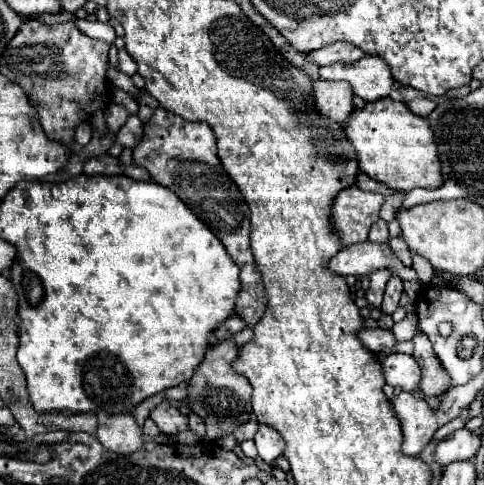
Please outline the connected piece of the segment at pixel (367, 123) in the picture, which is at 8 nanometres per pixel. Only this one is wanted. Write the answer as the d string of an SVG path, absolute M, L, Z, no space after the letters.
M392 98L368 102L362 110L354 110L346 134L358 152L358 164L366 176L400 192L410 192L414 188L434 190L442 186L444 178L434 132L428 120L412 114L404 102Z

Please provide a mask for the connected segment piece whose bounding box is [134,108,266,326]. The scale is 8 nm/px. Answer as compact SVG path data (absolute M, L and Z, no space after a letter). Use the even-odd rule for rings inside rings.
M156 108L146 122L140 146L134 148L134 164L146 168L152 180L170 188L220 238L232 260L240 266L242 292L238 294L236 316L242 318L246 326L254 326L266 312L266 292L250 248L250 208L238 186L220 166L212 128L206 122L190 122L164 108Z

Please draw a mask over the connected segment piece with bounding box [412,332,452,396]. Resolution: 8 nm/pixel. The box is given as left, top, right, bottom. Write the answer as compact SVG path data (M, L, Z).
M418 334L414 340L414 358L418 362L418 366L422 368L422 382L420 382L420 390L426 396L440 396L444 394L452 384L450 384L450 376L446 374L446 370L442 368L430 340L426 338L426 334Z

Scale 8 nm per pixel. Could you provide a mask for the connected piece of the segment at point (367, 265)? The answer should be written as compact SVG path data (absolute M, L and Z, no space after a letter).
M360 242L358 246L346 246L330 260L330 270L342 276L348 274L372 274L374 270L392 270L402 280L418 280L412 268L406 268L388 244Z

